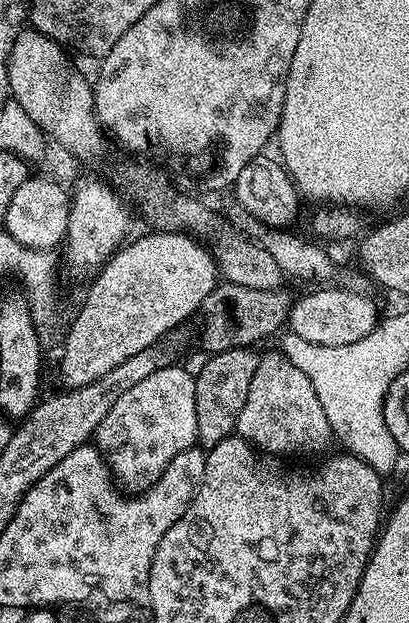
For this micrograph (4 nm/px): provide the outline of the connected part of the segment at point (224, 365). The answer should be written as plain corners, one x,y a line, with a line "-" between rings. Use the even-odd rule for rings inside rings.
234,348
217,352
206,357
207,361
203,364
200,372
194,373
195,393
197,394
197,434
198,443
204,449
209,450
217,446
226,436
235,432
235,423
241,414
241,406
245,406
245,398
249,398
249,386
253,382
253,373
257,371
259,365
260,353
251,348

